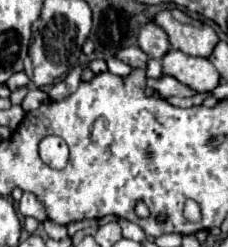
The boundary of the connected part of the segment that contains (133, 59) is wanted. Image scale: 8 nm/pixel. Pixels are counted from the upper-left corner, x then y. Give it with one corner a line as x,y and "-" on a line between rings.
126,47
126,49
120,49
120,51
116,53
116,59
128,63
130,67
144,69
144,67
146,67
146,59
148,59
148,55
146,55
140,47

